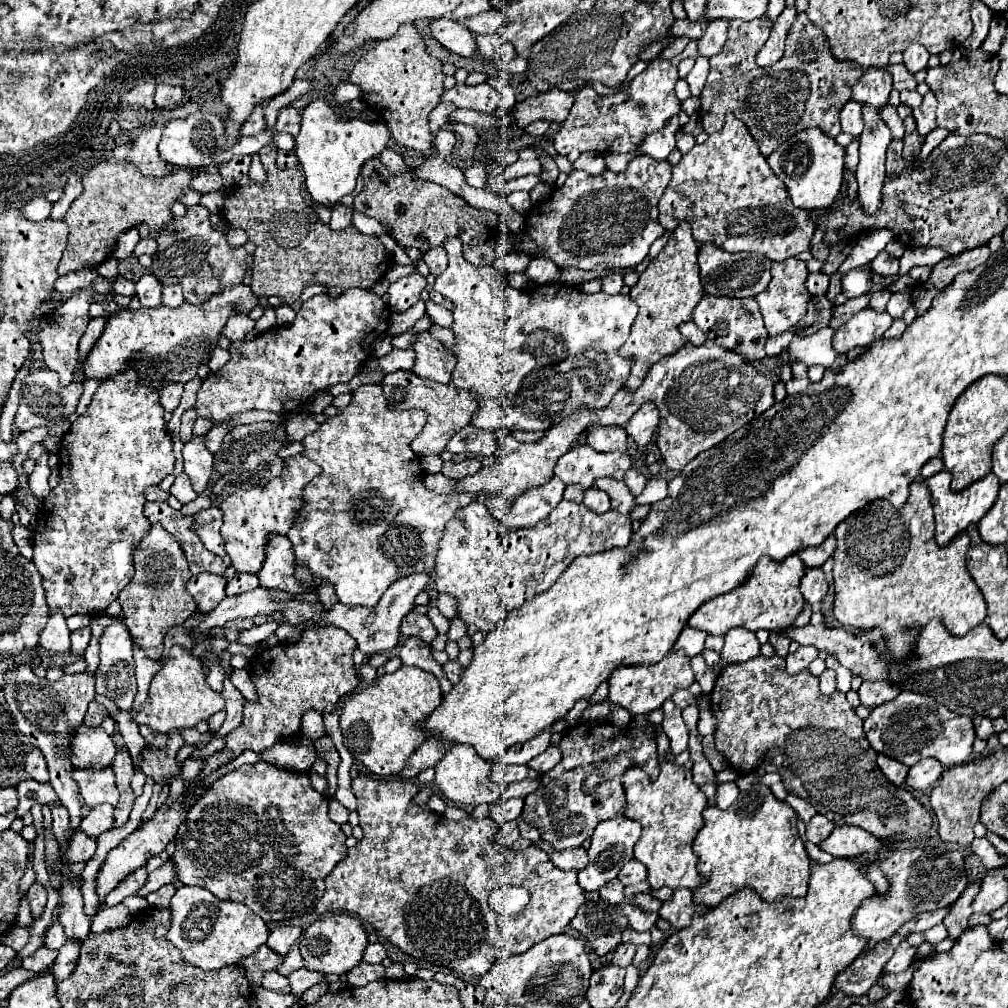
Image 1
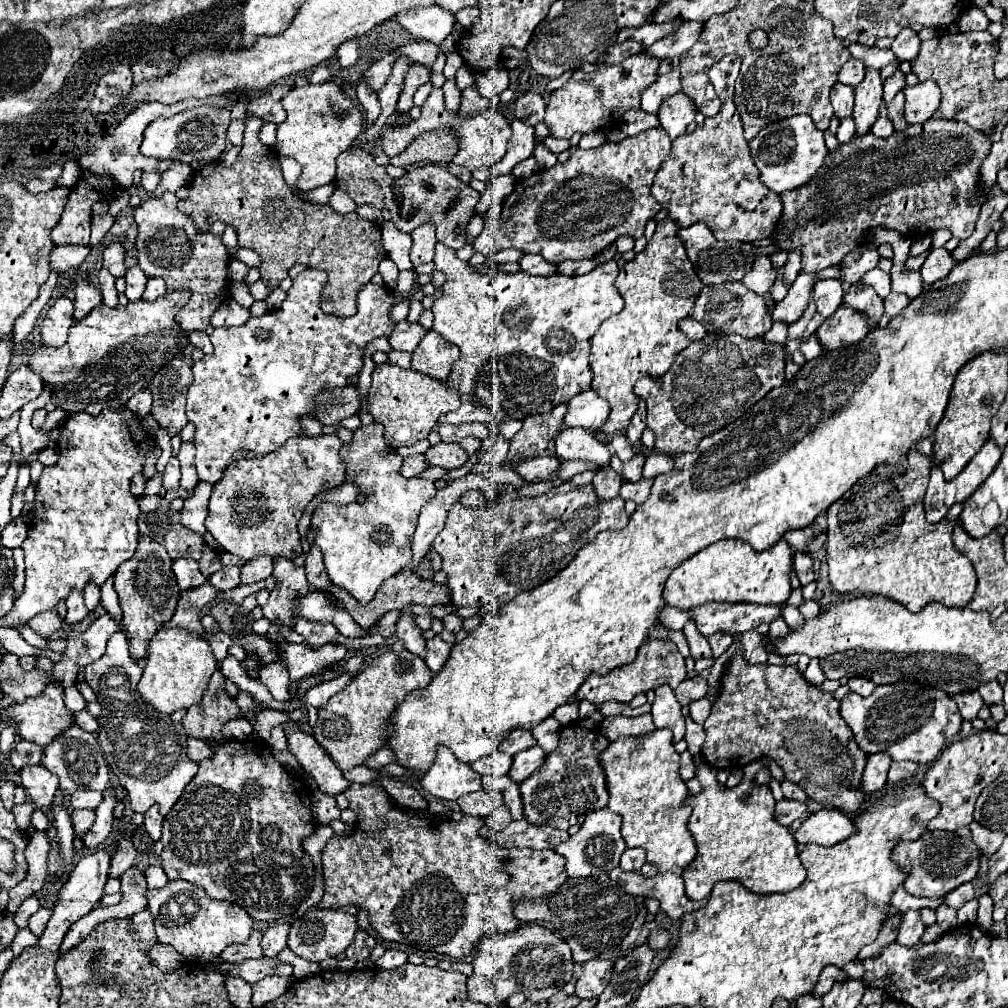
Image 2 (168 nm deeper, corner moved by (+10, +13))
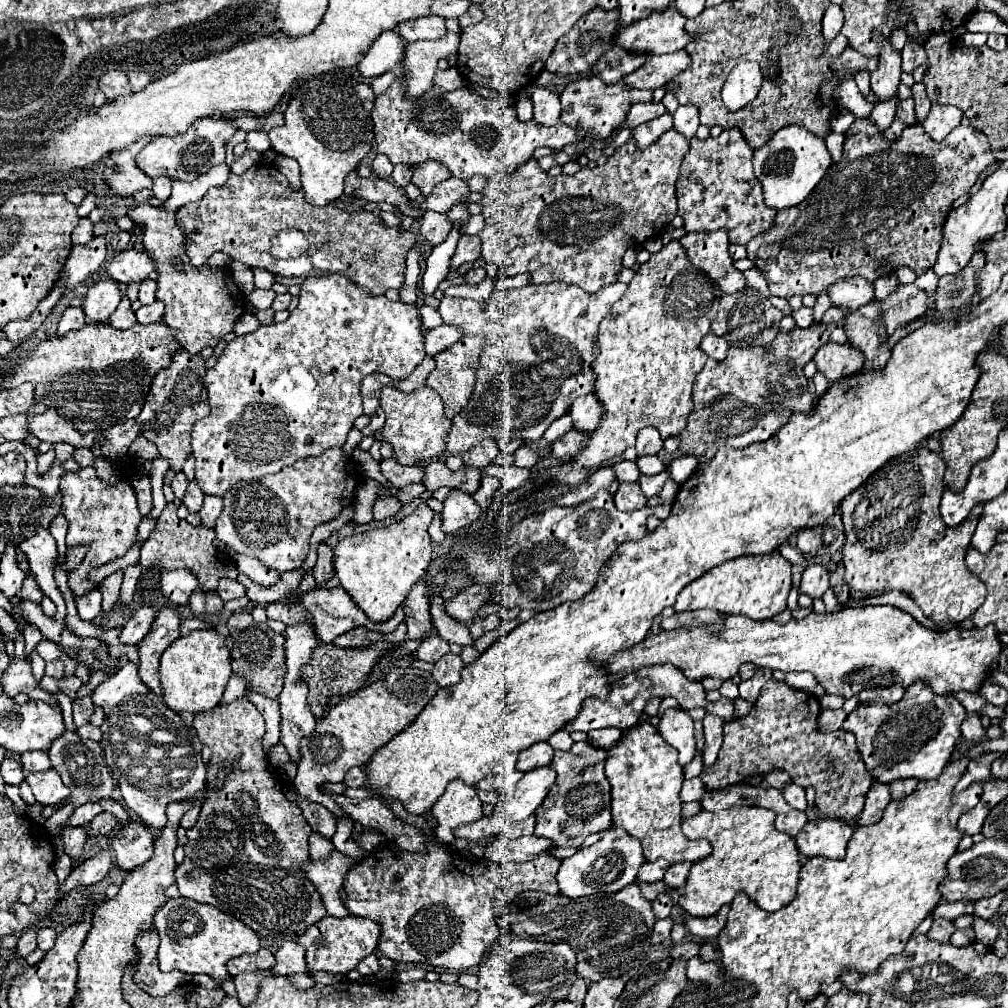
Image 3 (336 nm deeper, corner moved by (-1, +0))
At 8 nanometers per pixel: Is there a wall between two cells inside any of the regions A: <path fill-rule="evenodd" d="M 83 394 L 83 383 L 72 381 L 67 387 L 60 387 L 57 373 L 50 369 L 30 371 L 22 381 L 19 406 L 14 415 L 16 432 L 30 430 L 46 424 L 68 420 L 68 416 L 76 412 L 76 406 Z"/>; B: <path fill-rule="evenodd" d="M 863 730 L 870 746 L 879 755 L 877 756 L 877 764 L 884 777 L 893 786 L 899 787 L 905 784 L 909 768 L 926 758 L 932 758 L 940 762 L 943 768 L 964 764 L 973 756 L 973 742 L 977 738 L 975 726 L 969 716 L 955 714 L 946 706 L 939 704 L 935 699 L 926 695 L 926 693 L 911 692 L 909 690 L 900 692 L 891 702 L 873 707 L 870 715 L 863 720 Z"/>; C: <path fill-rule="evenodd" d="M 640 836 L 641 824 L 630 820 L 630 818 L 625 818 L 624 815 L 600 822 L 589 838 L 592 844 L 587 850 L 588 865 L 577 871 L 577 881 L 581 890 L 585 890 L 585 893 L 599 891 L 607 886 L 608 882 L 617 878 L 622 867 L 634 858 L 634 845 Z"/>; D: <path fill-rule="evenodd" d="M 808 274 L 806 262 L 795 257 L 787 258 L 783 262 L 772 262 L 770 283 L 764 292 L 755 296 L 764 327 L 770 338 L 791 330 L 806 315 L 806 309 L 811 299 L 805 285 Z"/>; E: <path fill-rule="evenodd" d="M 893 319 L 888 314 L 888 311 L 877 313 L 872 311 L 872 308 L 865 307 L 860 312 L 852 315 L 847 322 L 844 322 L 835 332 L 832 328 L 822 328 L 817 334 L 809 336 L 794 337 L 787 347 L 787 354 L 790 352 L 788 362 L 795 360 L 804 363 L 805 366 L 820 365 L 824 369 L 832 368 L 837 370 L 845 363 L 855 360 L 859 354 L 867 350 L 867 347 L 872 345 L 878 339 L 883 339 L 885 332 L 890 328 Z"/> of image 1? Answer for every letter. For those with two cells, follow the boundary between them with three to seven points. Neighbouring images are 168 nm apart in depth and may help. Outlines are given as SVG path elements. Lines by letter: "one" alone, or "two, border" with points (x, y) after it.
A: one
B: two, border (879, 755), (883, 754), (887, 757), (892, 757), (908, 768)
C: one
D: one
E: two, border (834, 332), (832, 344), (840, 353), (845, 353), (855, 347), (866, 347)

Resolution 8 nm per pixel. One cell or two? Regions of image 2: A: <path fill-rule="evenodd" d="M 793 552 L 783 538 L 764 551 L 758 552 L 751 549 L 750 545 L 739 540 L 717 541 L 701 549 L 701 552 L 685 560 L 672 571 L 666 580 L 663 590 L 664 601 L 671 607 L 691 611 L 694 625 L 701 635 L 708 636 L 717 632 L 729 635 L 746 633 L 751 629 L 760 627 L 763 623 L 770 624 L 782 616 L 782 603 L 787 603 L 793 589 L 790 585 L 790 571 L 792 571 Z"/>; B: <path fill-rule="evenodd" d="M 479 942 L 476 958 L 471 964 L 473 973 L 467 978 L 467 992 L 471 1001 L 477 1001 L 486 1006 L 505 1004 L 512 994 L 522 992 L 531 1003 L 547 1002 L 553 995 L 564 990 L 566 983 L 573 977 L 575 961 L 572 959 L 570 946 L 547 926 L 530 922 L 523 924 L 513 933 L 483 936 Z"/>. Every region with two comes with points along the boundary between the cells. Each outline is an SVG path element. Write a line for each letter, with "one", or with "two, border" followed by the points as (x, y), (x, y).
A: two, border (779, 605), (710, 601), (690, 610)
B: one

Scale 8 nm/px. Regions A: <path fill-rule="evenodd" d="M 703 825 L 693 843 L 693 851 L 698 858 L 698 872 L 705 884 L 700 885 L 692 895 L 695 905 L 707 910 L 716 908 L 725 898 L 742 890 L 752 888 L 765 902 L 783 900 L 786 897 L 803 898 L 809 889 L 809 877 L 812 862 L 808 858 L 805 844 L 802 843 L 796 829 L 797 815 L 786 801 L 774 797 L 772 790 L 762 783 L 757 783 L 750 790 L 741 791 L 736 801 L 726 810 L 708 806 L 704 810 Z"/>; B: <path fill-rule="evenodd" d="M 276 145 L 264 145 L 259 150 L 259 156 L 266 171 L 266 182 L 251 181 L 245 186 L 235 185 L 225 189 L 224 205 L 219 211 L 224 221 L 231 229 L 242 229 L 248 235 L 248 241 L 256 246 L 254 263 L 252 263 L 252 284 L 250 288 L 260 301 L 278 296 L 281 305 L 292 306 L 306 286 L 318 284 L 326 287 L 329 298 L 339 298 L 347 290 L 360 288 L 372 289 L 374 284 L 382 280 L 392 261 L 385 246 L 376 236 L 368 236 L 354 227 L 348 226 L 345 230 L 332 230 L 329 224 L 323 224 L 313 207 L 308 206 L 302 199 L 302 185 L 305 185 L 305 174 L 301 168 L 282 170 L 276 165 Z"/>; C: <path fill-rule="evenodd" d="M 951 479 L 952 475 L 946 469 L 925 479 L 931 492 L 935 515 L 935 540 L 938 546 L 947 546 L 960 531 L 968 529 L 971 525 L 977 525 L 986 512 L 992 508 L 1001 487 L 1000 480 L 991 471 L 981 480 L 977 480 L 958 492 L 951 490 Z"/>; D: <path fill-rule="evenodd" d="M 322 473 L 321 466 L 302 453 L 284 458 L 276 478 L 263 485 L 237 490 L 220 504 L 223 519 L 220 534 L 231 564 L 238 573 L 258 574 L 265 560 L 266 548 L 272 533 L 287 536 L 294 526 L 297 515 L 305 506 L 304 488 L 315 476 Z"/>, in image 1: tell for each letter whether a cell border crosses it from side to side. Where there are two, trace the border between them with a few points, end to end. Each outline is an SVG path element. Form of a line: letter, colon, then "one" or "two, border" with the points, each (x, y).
A: one
B: one
C: one
D: one

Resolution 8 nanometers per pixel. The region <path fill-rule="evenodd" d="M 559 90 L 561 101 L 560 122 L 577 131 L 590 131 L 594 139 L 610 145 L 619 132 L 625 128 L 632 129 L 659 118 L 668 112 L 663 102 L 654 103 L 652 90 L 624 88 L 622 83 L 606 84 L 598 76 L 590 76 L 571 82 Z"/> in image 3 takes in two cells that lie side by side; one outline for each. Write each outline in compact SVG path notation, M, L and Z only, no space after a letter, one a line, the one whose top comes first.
M590 76L571 82L559 90L561 101L560 122L577 131L590 131L594 139L605 141L612 135L616 126L623 123L631 105L638 102L650 102L652 90L637 90L624 88L622 83L606 84L598 76Z
M638 102L636 105L631 105L623 123L616 126L612 135L607 137L604 142L606 145L610 145L610 142L612 142L613 139L616 139L619 132L622 132L625 128L632 129L638 127L640 124L650 122L650 120L659 118L659 116L662 116L662 114L667 112L668 110L665 108L663 102Z

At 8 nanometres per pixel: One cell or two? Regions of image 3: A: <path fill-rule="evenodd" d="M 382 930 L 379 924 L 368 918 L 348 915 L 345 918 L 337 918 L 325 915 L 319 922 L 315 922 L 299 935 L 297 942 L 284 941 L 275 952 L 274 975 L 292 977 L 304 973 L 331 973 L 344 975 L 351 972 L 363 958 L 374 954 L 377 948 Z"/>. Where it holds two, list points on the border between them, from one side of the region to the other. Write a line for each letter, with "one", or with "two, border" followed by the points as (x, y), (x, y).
A: two, border (297, 941), (304, 950), (304, 958), (309, 971)

